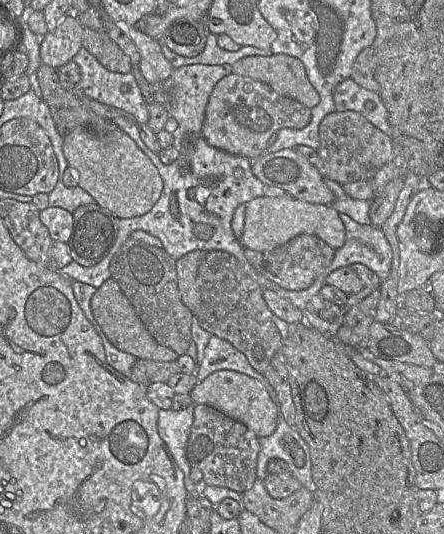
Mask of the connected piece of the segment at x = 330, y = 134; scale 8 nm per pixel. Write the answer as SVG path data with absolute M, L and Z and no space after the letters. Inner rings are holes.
M334 111L326 115L319 125L319 138L316 168L324 179L333 180L341 185L372 180L374 173L385 165L392 155L392 138L356 111Z

